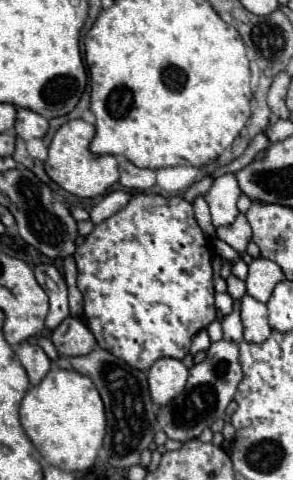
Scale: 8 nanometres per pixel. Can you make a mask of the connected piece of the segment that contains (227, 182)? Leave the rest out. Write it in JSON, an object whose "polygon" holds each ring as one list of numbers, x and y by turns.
{"polygon":[[225,174,213,180,213,186,203,196,209,204,213,226,229,226,239,216,237,198,241,196,241,188,235,180,235,174]]}

